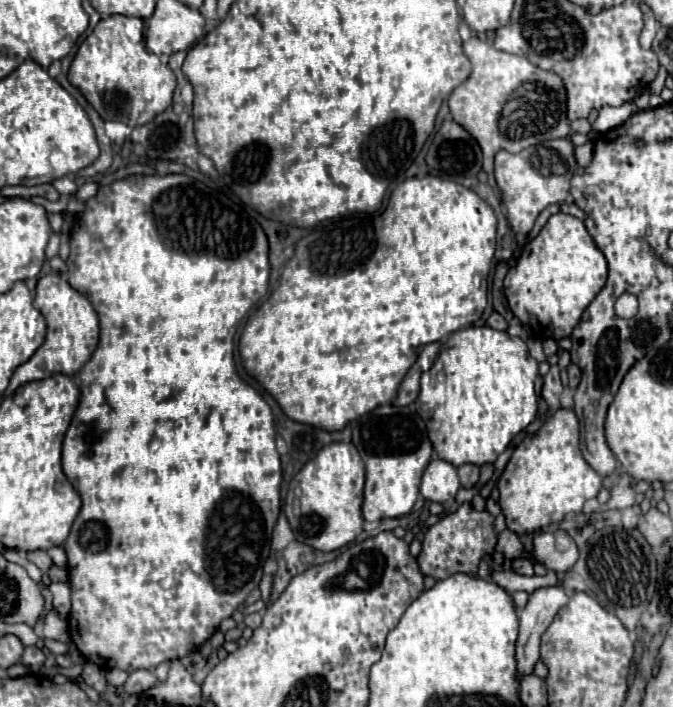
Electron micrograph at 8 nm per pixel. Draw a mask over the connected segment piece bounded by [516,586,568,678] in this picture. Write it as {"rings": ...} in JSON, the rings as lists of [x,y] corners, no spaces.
{"rings":[[[540,588],[530,594],[528,604],[518,610],[520,630],[516,640],[516,670],[518,678],[524,678],[534,672],[536,662],[540,660],[540,636],[546,632],[556,612],[568,602],[564,588]]]}

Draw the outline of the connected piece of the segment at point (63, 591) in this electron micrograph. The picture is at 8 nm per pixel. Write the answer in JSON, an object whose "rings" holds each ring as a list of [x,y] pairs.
{"rings":[[[50,584],[50,590],[54,594],[54,606],[62,618],[70,612],[70,586],[68,584]]]}

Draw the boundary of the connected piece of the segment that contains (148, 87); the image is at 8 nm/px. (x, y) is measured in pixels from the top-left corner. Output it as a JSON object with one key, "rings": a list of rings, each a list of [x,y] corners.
{"rings":[[[124,14],[100,17],[98,30],[94,28],[78,48],[68,80],[86,96],[102,120],[124,120],[130,126],[148,124],[172,104],[176,76],[156,54],[148,52],[143,37],[146,20]]]}

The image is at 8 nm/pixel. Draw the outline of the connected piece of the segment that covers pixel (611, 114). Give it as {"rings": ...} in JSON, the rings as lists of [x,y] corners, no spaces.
{"rings":[[[624,102],[622,106],[604,106],[598,114],[598,120],[594,124],[594,128],[598,132],[606,132],[612,128],[618,128],[630,114],[634,114],[638,110],[636,102]]]}

